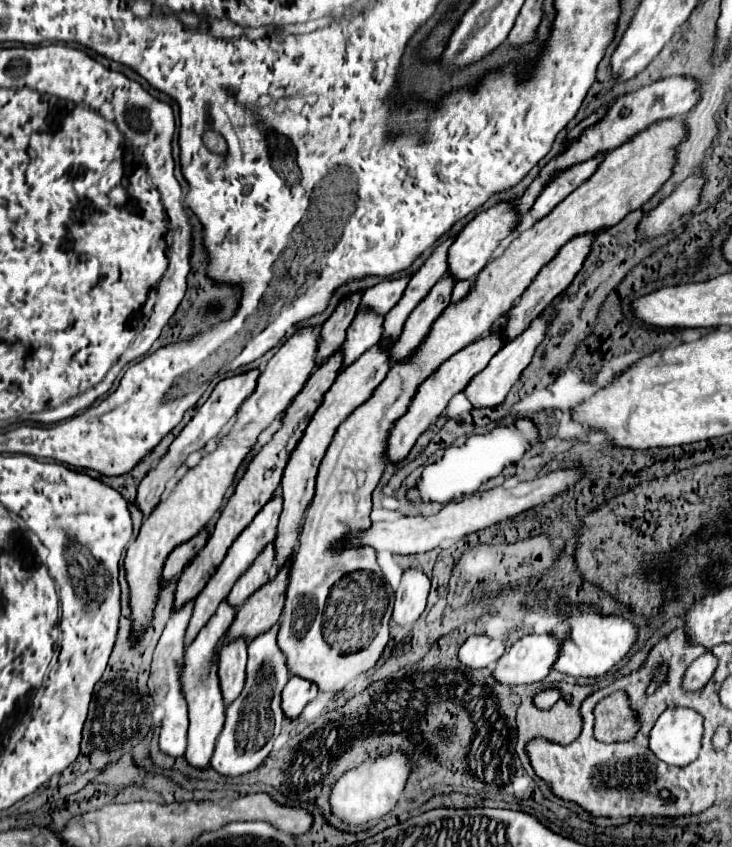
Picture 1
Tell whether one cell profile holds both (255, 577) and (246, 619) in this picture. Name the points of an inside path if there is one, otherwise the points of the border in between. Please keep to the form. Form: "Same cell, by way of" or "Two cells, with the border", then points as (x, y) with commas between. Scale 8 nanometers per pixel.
Two cells, with the border (238, 608), (252, 594), (258, 592), (263, 585), (267, 584), (267, 581), (276, 572), (277, 567)

